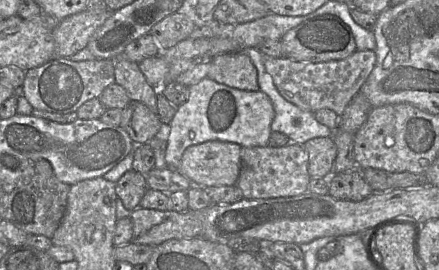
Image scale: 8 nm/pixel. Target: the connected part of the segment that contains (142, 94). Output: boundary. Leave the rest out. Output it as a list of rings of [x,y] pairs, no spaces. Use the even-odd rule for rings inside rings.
[[[122,56],[114,60],[115,83],[123,87],[131,101],[141,102],[157,113],[158,88],[151,86],[138,67],[138,63]]]

